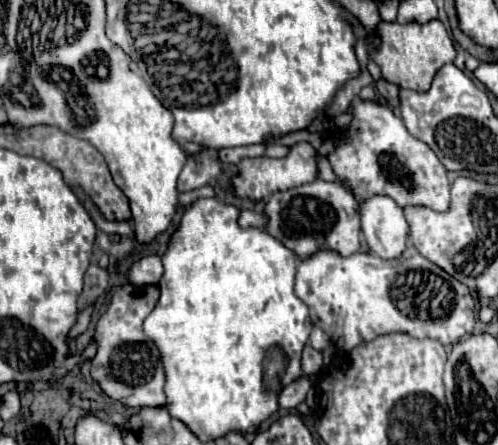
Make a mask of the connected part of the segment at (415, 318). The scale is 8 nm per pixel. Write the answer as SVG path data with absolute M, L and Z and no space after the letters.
M408 244L402 256L394 260L382 260L372 252L340 256L334 250L318 250L310 258L298 260L296 296L310 308L312 322L320 326L342 352L348 352L374 336L390 332L408 332L414 338L432 338L442 344L454 344L462 336L470 334L476 322L476 306L470 290L464 284L458 284L458 280L454 280L450 274L442 272L442 268L426 260L412 244Z

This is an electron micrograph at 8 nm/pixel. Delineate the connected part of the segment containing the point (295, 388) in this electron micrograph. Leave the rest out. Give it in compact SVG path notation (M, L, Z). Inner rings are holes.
M308 376L296 378L294 382L290 382L288 386L282 388L282 392L278 394L278 404L282 408L288 408L288 410L290 408L296 408L300 402L306 400L306 394L308 394L310 386L312 386L312 382L310 382Z

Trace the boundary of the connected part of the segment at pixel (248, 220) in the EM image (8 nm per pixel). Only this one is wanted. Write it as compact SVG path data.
M242 210L242 214L240 214L240 224L242 224L242 228L246 228L246 226L262 226L262 216L264 216L264 212L252 212L252 210Z

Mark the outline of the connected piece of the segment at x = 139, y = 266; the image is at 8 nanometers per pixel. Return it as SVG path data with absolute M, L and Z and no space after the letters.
M157 254L146 256L136 260L126 276L128 276L128 282L130 284L136 284L136 286L148 286L148 284L158 284L160 276L163 275L163 264L161 257Z

